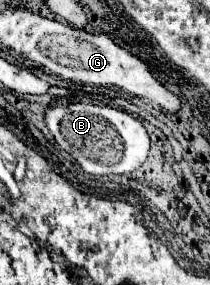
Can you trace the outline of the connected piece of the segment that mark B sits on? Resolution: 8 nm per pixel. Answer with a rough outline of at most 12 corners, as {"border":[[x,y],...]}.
{"border":[[109,105],[47,108],[57,144],[87,174],[129,174],[143,124]]}

